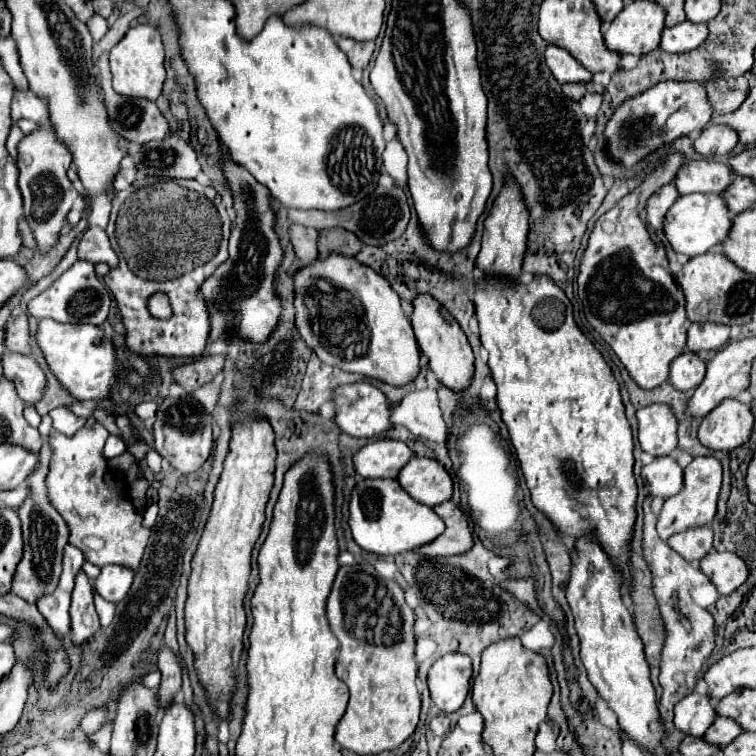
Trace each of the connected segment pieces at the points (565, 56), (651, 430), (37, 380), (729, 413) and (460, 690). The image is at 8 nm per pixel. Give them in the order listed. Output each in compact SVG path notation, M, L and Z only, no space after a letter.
M549 45L545 49L545 61L559 83L587 83L593 77L581 63L577 63L573 55L569 55L569 51L555 45Z
M651 405L637 411L641 449L653 457L671 455L677 447L677 421L667 405Z
M5 351L3 375L15 383L19 397L27 405L33 405L41 397L45 387L45 373L33 357Z
M727 399L701 421L699 441L713 451L733 451L747 443L751 431L751 407L737 399Z
M463 653L443 655L439 661L433 663L427 677L433 703L445 713L457 711L469 693L471 675L473 665L469 655Z

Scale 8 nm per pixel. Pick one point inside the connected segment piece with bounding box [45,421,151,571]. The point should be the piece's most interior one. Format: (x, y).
(88, 495)

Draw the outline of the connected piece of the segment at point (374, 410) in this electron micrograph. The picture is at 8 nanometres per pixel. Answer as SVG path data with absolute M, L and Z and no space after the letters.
M367 381L341 385L333 391L335 423L351 437L375 437L391 427L385 395Z

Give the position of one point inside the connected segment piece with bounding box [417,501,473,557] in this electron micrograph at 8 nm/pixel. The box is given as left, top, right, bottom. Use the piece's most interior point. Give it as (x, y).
(456, 539)

